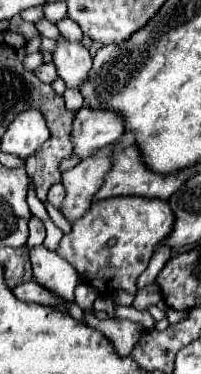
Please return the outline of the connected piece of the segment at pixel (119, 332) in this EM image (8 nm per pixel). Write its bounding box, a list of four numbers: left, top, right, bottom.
[86,312,144,356]

